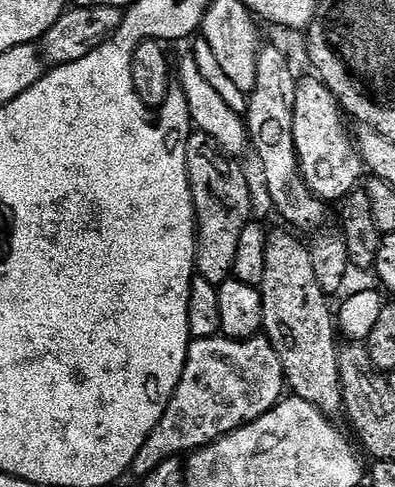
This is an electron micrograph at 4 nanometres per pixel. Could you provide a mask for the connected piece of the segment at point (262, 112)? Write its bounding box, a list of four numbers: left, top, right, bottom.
[244,46,326,233]

